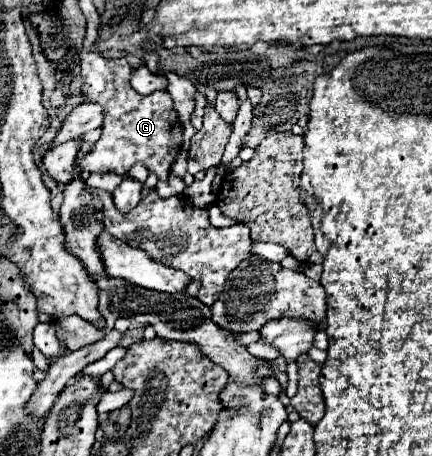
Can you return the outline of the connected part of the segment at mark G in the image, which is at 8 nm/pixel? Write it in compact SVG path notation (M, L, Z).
M83 48L79 56L81 74L85 78L85 84L81 88L85 102L97 102L105 108L103 136L93 146L93 150L83 160L79 160L79 168L83 172L111 170L125 176L135 162L145 162L149 166L149 172L157 174L159 180L165 180L183 140L171 96L167 92L153 92L149 96L137 94L129 84L133 70L127 60L105 60L95 48Z

